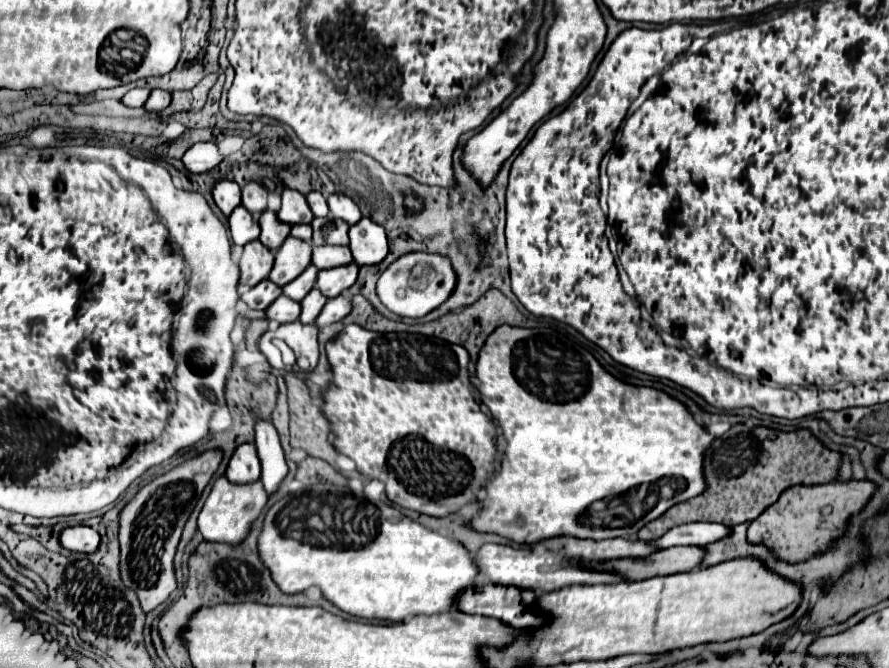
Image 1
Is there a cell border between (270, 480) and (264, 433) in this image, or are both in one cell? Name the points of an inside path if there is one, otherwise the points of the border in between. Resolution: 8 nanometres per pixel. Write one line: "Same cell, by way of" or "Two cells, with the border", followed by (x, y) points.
Same cell, by way of (264, 447)

